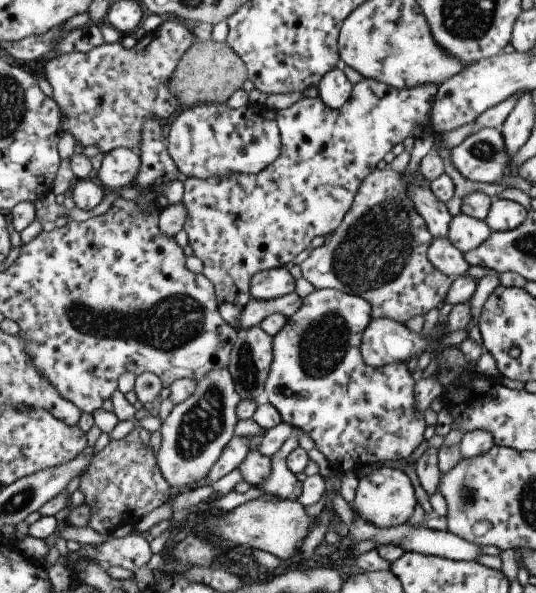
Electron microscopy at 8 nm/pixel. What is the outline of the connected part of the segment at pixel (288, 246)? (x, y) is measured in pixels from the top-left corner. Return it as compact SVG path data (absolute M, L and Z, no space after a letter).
M362 78L360 82L352 85L350 97L347 99L347 102L342 104L338 109L326 107L319 97L310 98L303 96L297 99L297 102L294 102L288 108L275 112L274 119L280 136L280 151L277 158L262 171L257 172L257 174L248 175L245 173L231 174L229 176L217 175L206 179L186 178L183 181L181 202L186 208L186 215L184 216L185 220L182 223L182 229L185 231L188 245L192 250L192 255L202 262L202 275L209 280L214 288L218 313L231 328L235 330L239 330L240 328L239 317L241 311L244 309L245 303L250 298L250 294L248 293L248 282L252 276L255 275L256 272L283 267L289 260L293 260L301 250L305 250L307 246L310 246L309 242L311 242L315 236L326 236L332 233L334 228L337 228L337 225L341 222L343 215L349 210L361 181L375 169L375 164L383 158L383 154L387 154L395 144L402 142L407 136L412 136L413 129L417 125L424 126L426 129L429 128L426 116L428 115L430 104L433 102L436 87L437 86L434 84L427 83L398 91L396 88L387 86L376 80Z

